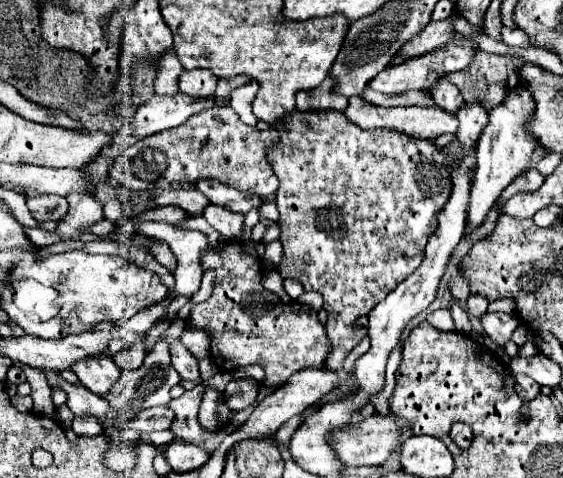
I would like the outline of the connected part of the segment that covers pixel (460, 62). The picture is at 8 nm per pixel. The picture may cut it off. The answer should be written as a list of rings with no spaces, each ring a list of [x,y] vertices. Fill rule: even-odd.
[[[455,35],[453,41],[449,41],[447,45],[439,47],[439,49],[435,49],[431,53],[425,53],[421,57],[413,57],[411,61],[403,61],[401,65],[393,65],[391,69],[383,69],[383,73],[379,73],[379,77],[375,77],[375,81],[371,81],[369,87],[375,89],[375,91],[391,93],[391,95],[399,95],[399,93],[403,93],[407,89],[417,89],[417,87],[429,89],[429,85],[433,85],[433,81],[441,79],[445,73],[465,69],[473,59],[473,49],[475,49],[475,43],[467,41],[461,35]]]

